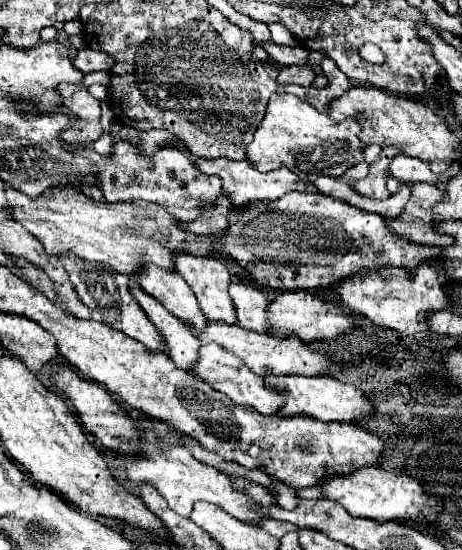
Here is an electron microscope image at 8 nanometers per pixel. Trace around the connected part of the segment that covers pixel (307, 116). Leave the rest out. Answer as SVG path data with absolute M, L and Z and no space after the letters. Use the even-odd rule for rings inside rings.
M279 92L269 98L263 122L257 126L253 142L245 146L247 162L251 162L261 172L271 172L279 166L287 166L289 170L295 170L299 178L305 176L311 178L311 182L323 174L341 176L353 164L363 162L363 142L357 138L359 130L361 126L355 116L343 122L335 122L297 96Z

